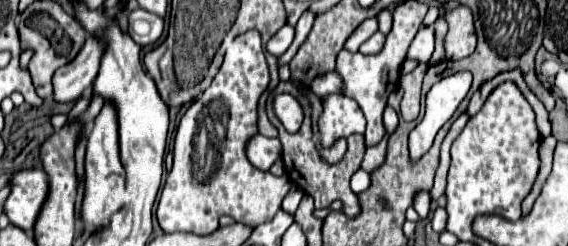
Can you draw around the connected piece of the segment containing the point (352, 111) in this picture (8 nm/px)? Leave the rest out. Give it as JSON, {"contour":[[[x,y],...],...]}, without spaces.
{"contour":[[[328,95],[324,99],[324,113],[320,117],[320,141],[324,147],[332,145],[338,137],[348,137],[352,133],[364,133],[366,129],[366,117],[362,117],[362,111],[358,109],[358,103],[346,95]]]}

